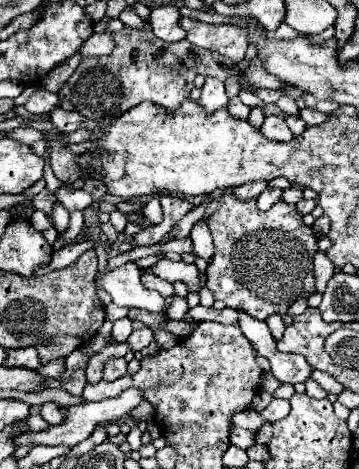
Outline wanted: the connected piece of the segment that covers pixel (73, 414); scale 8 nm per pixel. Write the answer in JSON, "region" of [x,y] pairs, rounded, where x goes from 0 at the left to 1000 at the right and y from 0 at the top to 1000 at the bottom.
{"region":[[[351,832],[340,836],[329,849],[301,849],[301,853],[279,853],[279,857],[234,857],[234,861],[217,861],[217,866],[195,866],[189,870],[189,891],[162,904],[162,908],[139,908],[134,917],[123,921],[72,921],[72,925],[56,925],[45,934],[45,947],[50,951],[72,951],[84,942],[95,947],[128,947],[128,951],[150,951],[150,947],[184,947],[184,951],[212,951],[217,942],[240,938],[256,917],[273,908],[273,904],[306,904],[306,900],[345,900],[362,883],[368,870],[379,870],[390,857],[396,857],[396,840],[384,840],[384,832]]]}

